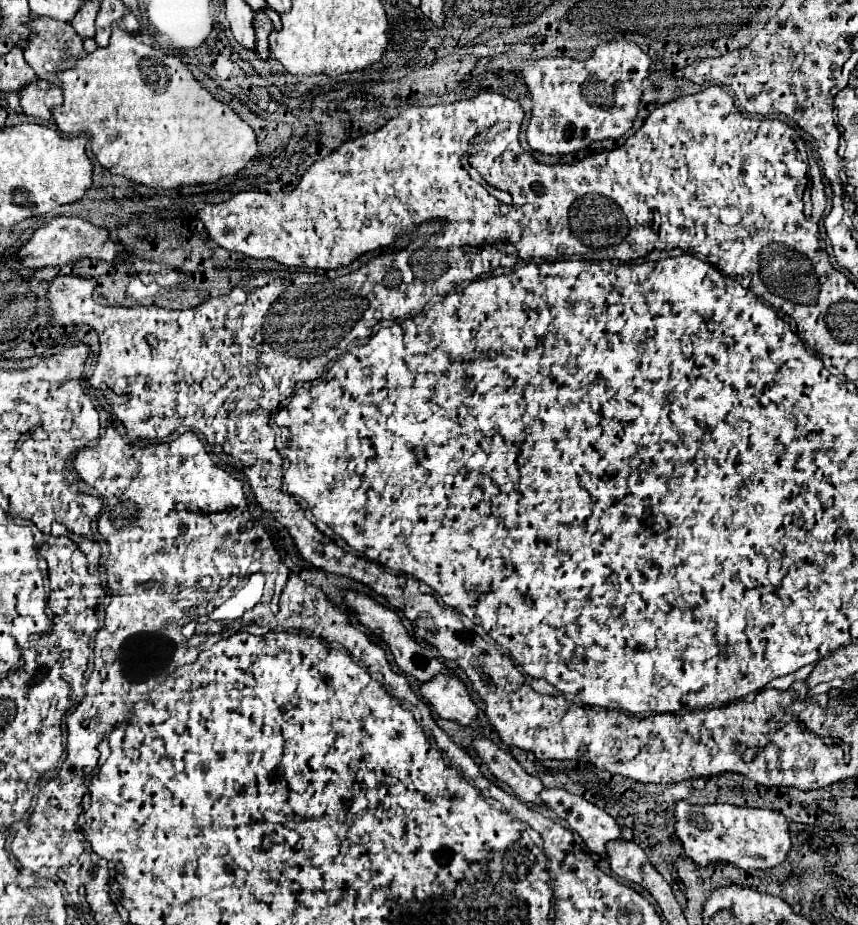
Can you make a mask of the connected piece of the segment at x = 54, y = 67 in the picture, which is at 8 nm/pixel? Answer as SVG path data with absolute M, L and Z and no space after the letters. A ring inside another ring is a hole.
M34 18L34 38L30 38L28 48L24 50L26 62L34 68L36 76L48 82L64 70L76 66L78 58L84 56L82 38L68 22L54 22L52 18ZM70 62L70 66L64 66Z

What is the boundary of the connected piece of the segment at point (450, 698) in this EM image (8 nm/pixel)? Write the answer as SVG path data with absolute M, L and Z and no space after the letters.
M440 674L438 678L422 684L420 692L440 718L454 720L462 726L478 722L478 706L472 702L468 688L458 676Z

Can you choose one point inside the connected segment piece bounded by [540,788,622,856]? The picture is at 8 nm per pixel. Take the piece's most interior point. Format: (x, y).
(597, 828)

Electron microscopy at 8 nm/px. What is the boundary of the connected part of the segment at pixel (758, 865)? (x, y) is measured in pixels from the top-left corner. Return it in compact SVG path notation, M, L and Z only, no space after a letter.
M678 802L676 836L680 838L686 856L698 866L726 862L740 870L770 870L782 864L790 850L786 818L780 812L766 808L740 808L732 804L692 806L688 802Z

